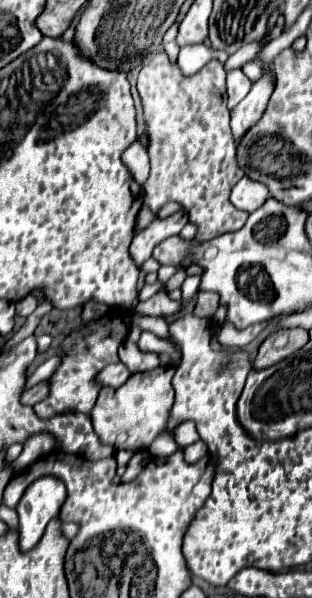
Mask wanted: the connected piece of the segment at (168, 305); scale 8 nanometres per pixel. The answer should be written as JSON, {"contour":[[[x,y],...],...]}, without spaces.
{"contour":[[[163,288],[155,296],[151,296],[145,302],[139,302],[135,306],[135,312],[139,314],[155,314],[155,316],[171,316],[181,310],[181,302],[175,302],[169,298],[169,292]]]}

